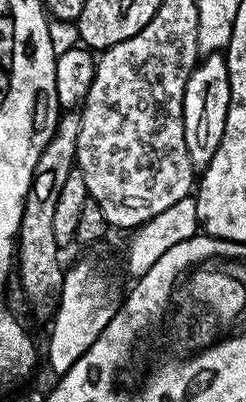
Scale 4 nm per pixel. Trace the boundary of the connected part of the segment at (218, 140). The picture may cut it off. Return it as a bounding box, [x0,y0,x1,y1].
[184,52,230,170]

